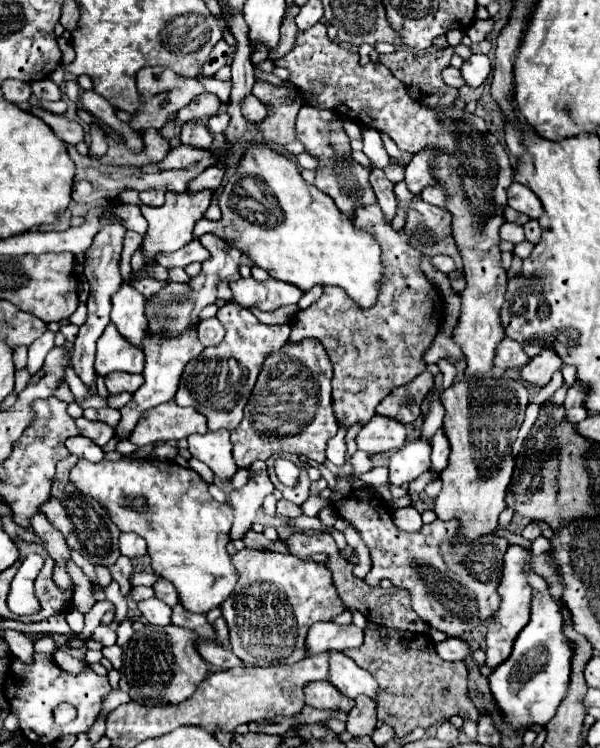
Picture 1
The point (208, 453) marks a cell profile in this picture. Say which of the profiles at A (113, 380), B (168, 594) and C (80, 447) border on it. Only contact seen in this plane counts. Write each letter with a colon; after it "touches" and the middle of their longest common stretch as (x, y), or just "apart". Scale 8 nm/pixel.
A: apart
B: apart
C: apart

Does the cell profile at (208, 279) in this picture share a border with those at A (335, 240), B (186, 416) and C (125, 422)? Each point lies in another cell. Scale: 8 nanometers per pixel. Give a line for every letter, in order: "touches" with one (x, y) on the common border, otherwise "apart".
A: touches (230, 244)
B: apart
C: touches (170, 337)

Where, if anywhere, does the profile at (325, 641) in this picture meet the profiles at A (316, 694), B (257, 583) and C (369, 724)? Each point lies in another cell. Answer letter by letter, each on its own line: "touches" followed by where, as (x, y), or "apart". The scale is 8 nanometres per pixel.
A: apart
B: touches (307, 632)
C: apart

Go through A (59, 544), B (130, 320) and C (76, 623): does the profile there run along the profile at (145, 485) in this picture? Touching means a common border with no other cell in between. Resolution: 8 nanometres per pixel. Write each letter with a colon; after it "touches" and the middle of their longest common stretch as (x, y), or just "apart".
A: apart
B: apart
C: apart

